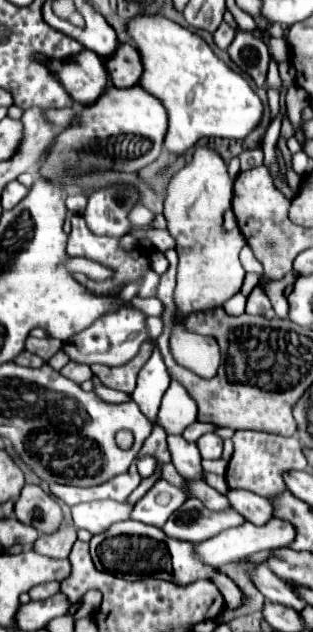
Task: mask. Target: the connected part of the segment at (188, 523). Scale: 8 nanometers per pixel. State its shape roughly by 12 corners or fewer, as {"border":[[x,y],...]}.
{"border":[[189,497],[165,523],[173,539],[201,543],[243,525],[235,509]]}

